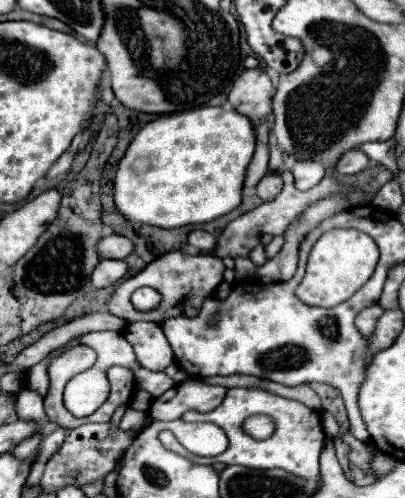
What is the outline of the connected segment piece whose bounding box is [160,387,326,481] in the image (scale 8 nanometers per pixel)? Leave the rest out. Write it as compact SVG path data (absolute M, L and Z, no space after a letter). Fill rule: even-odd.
M236 387L230 389L226 399L222 401L222 405L210 413L200 413L200 411L186 411L182 415L184 421L210 421L214 425L218 425L226 435L228 435L228 449L222 455L216 457L198 457L194 453L190 453L186 447L182 447L178 443L178 439L170 433L170 431L162 431L160 433L160 441L166 449L190 459L192 463L200 463L200 465L212 465L214 461L220 461L224 465L242 465L248 469L284 469L296 477L308 479L308 481L318 481L320 479L319 457L326 439L321 423L321 417L318 412L313 411L296 403L292 399L284 399L276 393L264 391L260 387ZM264 413L268 417L272 417L272 421L276 423L276 429L272 433L272 437L268 439L254 439L244 431L244 421L252 415Z

